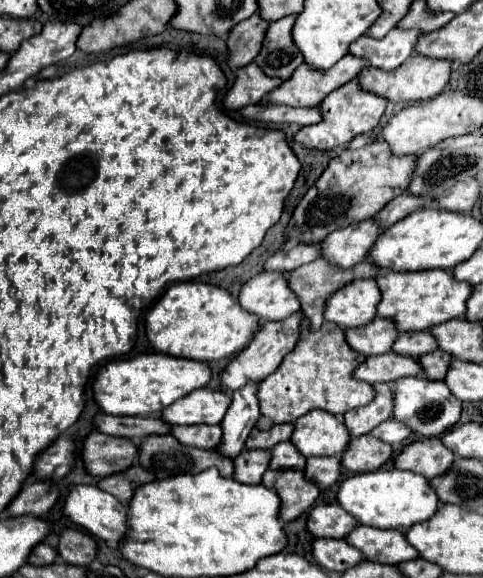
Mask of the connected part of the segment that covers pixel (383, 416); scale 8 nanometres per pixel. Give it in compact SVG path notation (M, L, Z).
M374 383L372 387L374 387L376 397L368 405L356 407L356 409L350 409L348 413L344 413L344 425L352 437L366 435L366 433L370 433L370 429L374 429L376 425L380 425L382 421L392 417L390 385Z

